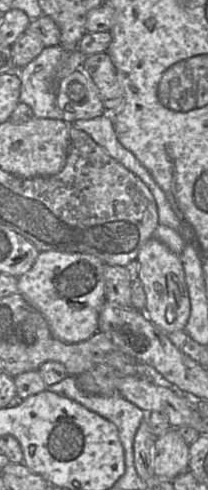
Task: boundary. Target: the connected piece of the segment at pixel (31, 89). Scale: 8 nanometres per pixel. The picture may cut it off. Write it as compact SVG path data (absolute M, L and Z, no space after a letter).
M61 45L45 47L41 53L21 69L17 69L21 80L19 102L32 109L37 118L63 120L63 113L57 103L59 82L66 75L81 69L84 58L80 51L66 51Z

